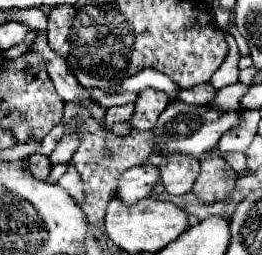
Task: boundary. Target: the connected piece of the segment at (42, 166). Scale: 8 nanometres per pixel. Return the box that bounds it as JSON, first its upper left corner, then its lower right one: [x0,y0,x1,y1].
[30,155,52,179]

